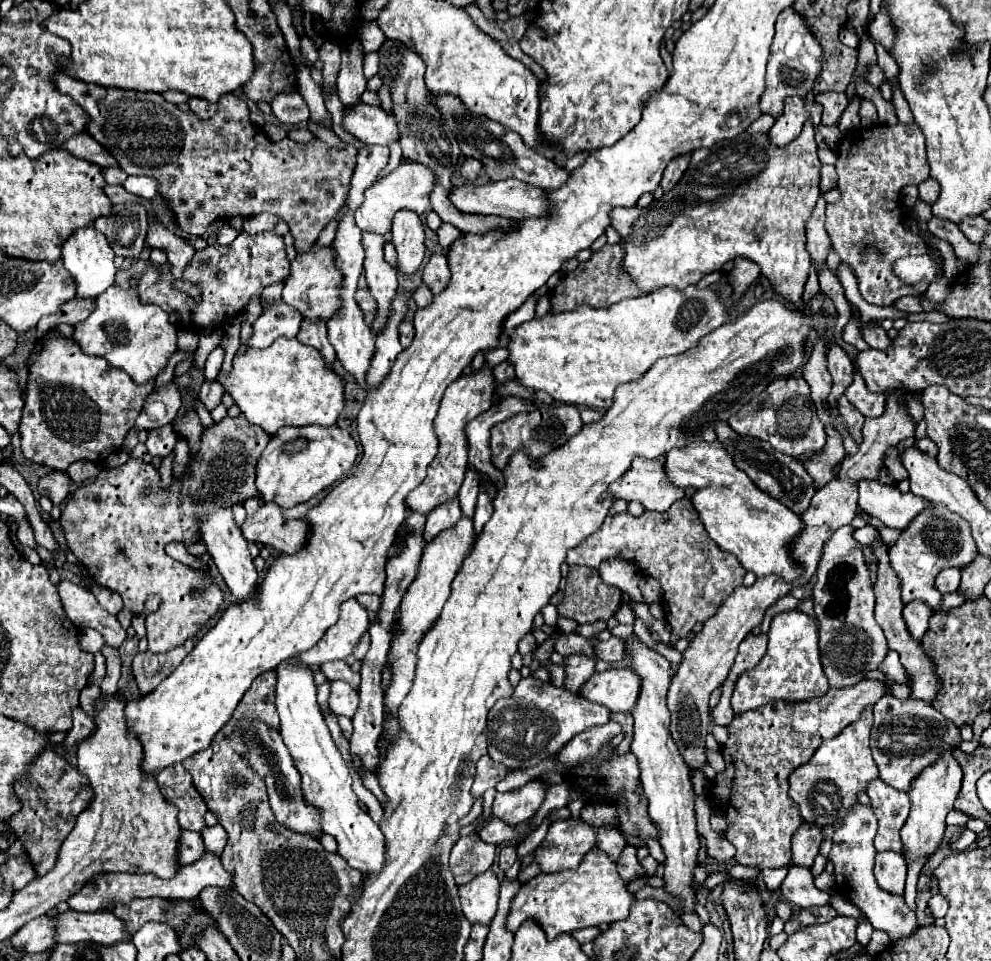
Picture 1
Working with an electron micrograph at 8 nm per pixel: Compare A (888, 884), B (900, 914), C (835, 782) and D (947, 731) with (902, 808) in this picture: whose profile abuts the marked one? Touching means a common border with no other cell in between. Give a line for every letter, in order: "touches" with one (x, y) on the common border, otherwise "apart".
A: touches (889, 849)
B: touches (876, 828)
C: touches (869, 782)
D: touches (891, 785)

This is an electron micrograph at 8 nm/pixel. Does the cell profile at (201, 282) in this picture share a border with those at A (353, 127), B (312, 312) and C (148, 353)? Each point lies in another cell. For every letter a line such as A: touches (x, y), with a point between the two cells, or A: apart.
A: apart
B: touches (289, 272)
C: touches (137, 294)

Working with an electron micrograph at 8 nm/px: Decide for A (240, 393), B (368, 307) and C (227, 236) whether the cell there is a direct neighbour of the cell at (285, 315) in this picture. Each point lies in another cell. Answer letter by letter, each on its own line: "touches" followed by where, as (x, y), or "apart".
A: touches (273, 342)
B: apart
C: apart

